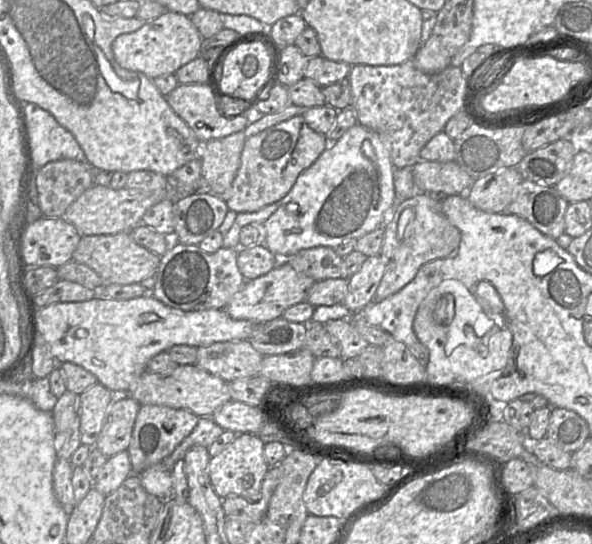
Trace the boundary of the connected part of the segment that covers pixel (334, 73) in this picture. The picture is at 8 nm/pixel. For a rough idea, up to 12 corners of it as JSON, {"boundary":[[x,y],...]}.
{"boundary":[[322,55],[307,60],[304,77],[321,87],[348,78],[352,66]]}

